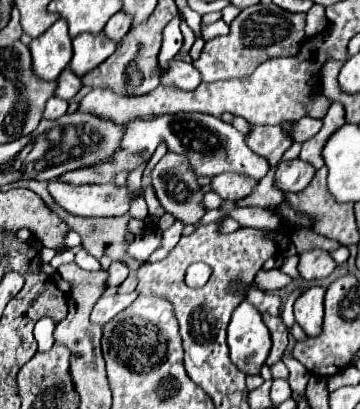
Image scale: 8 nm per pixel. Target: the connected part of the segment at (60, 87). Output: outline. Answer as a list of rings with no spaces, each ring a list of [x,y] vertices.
[[[63,69],[63,73],[57,79],[57,89],[55,89],[55,97],[71,101],[77,91],[81,89],[81,79],[75,77],[75,73],[71,73],[71,69]]]

